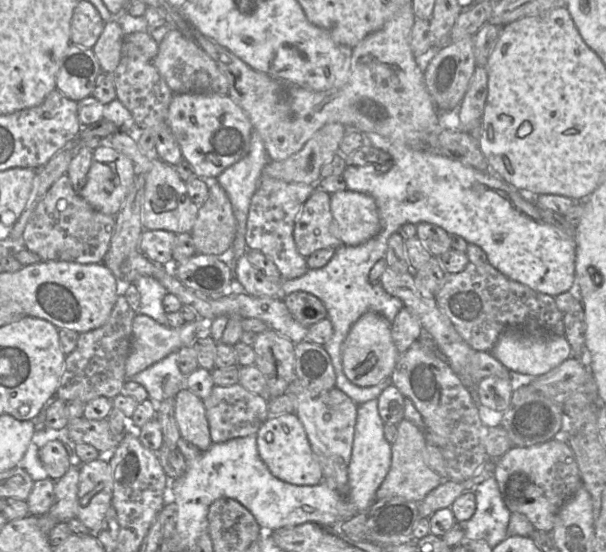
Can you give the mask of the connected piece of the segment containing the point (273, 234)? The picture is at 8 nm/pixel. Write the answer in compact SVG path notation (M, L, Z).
M272 177L261 178L249 206L245 241L248 250L257 250L277 266L283 280L303 276L308 268L306 258L297 250L293 230L307 199L319 189L316 184L288 183Z

